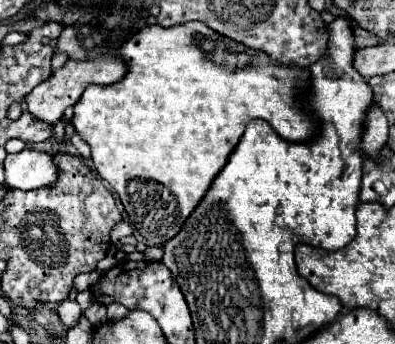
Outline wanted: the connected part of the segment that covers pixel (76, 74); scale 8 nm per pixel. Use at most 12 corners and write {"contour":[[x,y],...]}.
{"contour":[[115,55],[69,59],[27,95],[29,111],[53,123],[87,85],[127,73]]}

